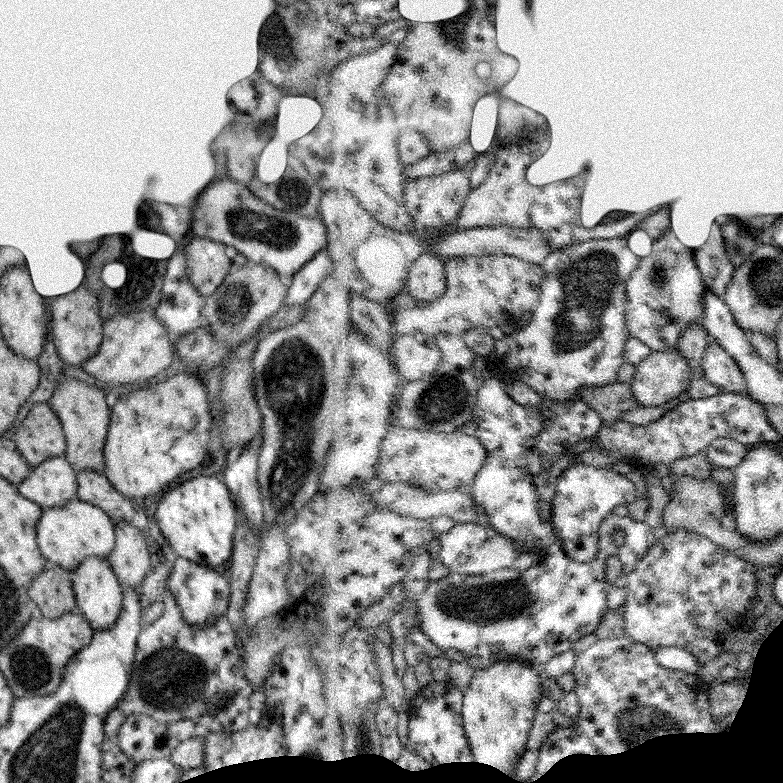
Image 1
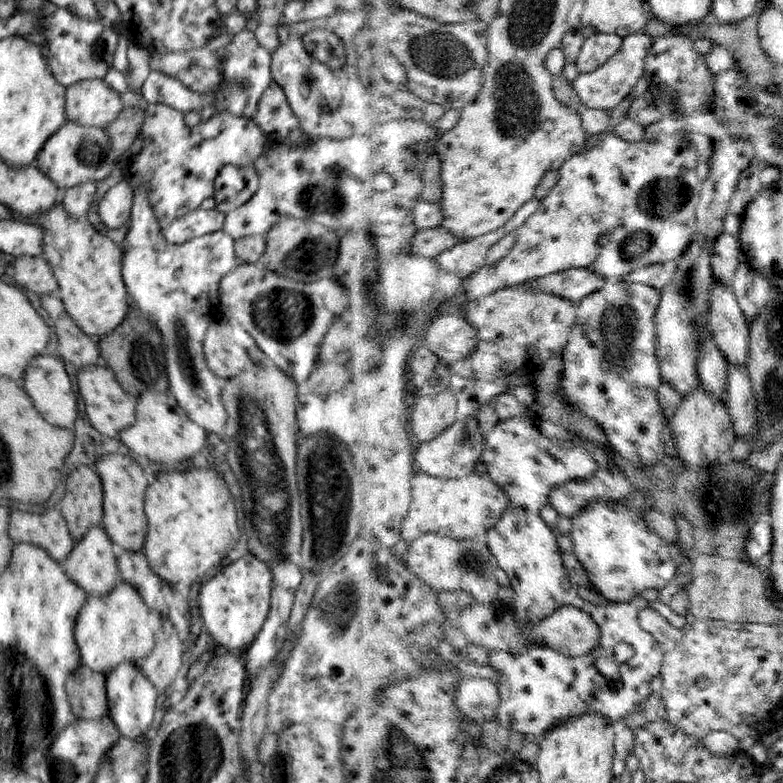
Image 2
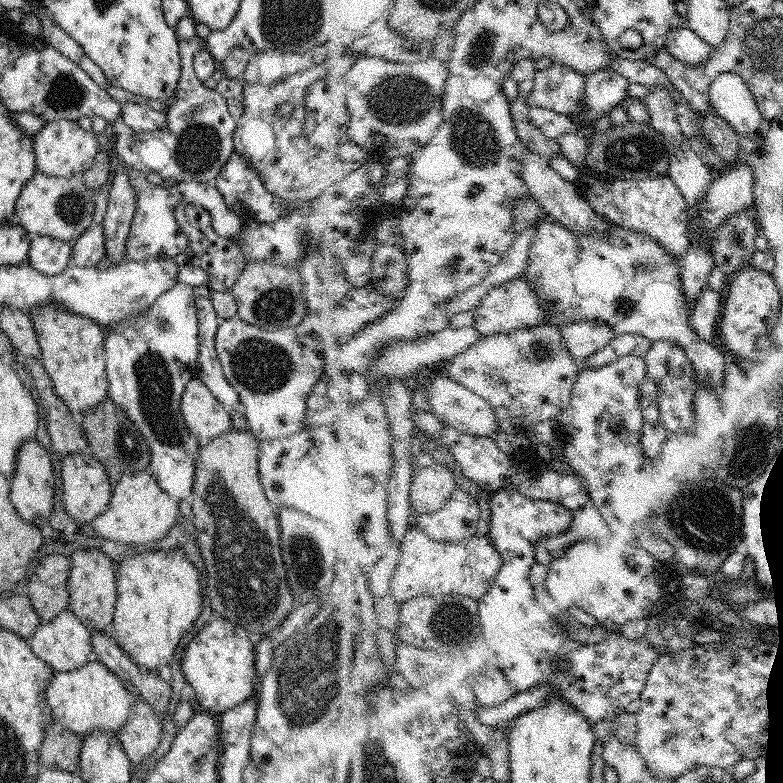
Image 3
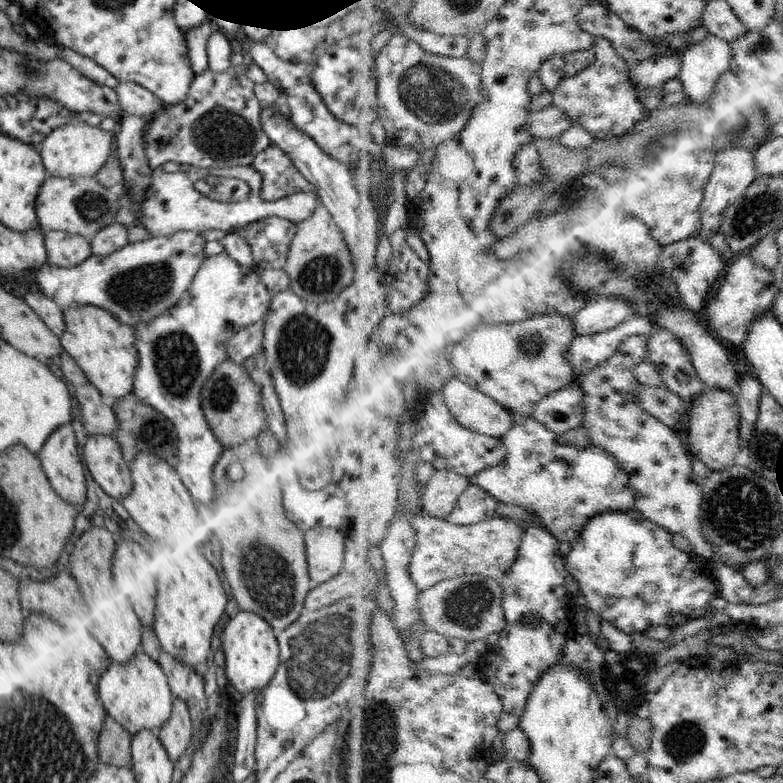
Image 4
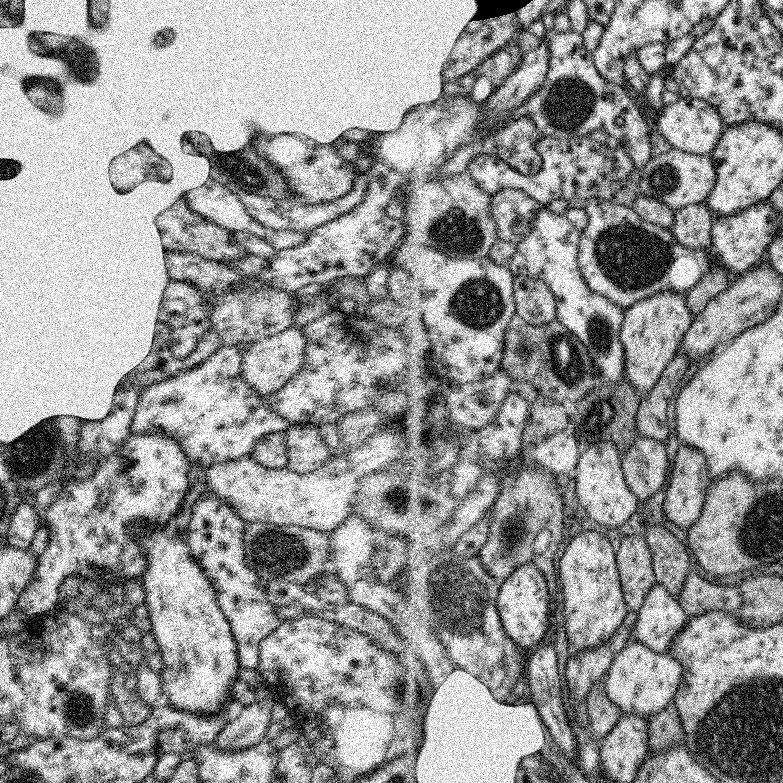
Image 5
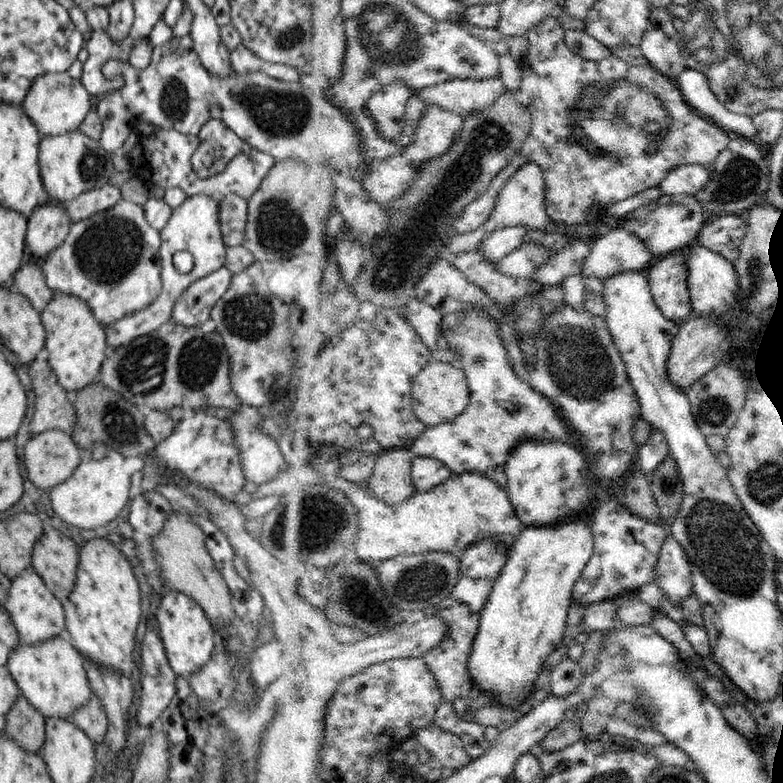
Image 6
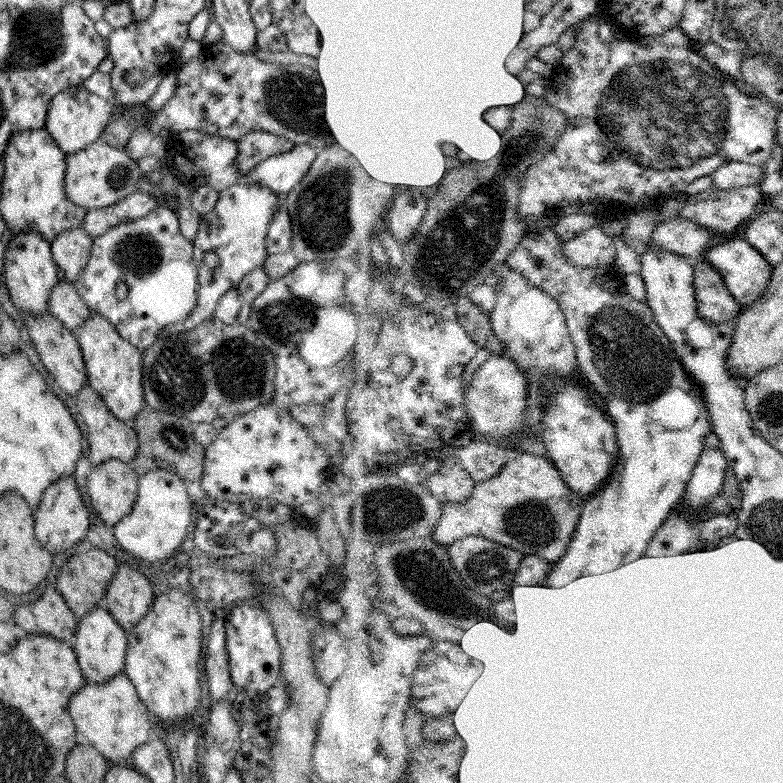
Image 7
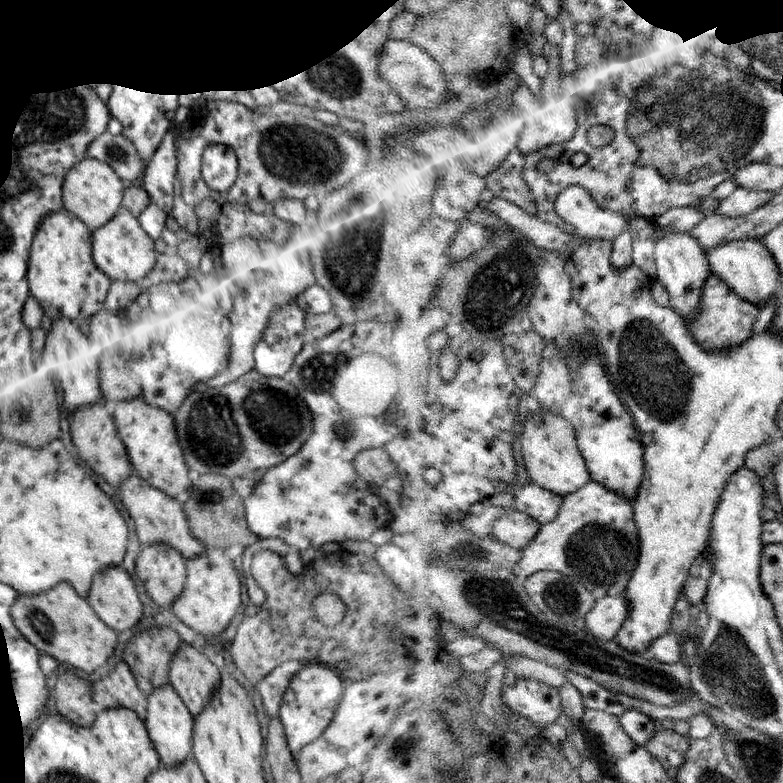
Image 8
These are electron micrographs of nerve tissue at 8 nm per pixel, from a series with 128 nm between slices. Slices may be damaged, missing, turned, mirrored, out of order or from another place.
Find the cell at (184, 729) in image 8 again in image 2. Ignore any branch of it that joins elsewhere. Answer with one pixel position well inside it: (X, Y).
(94, 564)

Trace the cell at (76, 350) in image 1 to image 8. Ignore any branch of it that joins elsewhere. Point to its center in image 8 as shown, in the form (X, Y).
(162, 569)

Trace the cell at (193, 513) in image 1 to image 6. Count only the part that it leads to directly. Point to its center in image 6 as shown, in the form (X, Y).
(185, 631)

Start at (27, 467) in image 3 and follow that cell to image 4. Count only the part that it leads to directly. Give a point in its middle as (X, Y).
(63, 468)

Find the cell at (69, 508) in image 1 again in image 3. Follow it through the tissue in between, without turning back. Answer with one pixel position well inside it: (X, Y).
(91, 699)

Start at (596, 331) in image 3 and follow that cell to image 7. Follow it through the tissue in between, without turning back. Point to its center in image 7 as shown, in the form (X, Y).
(686, 238)

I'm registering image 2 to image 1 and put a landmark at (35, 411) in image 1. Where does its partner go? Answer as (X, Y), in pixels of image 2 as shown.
(72, 463)

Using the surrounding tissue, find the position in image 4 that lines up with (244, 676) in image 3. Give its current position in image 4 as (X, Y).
(263, 652)

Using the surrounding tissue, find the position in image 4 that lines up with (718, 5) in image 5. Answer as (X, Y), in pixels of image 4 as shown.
(52, 32)

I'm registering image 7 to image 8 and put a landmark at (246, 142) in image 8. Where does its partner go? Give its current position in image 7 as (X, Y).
(247, 89)

